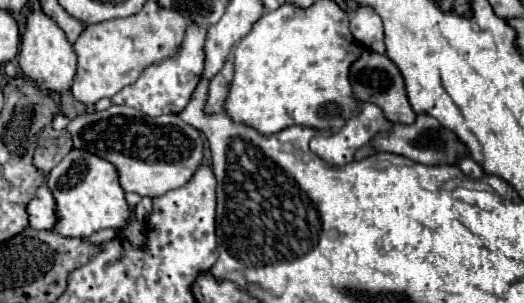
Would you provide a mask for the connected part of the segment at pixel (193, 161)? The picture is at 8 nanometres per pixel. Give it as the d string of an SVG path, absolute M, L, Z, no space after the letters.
M111 106L103 112L73 118L67 132L73 138L73 148L83 148L109 160L117 168L121 188L139 196L155 198L187 184L203 160L203 140L199 132L177 114L151 118L129 106Z

